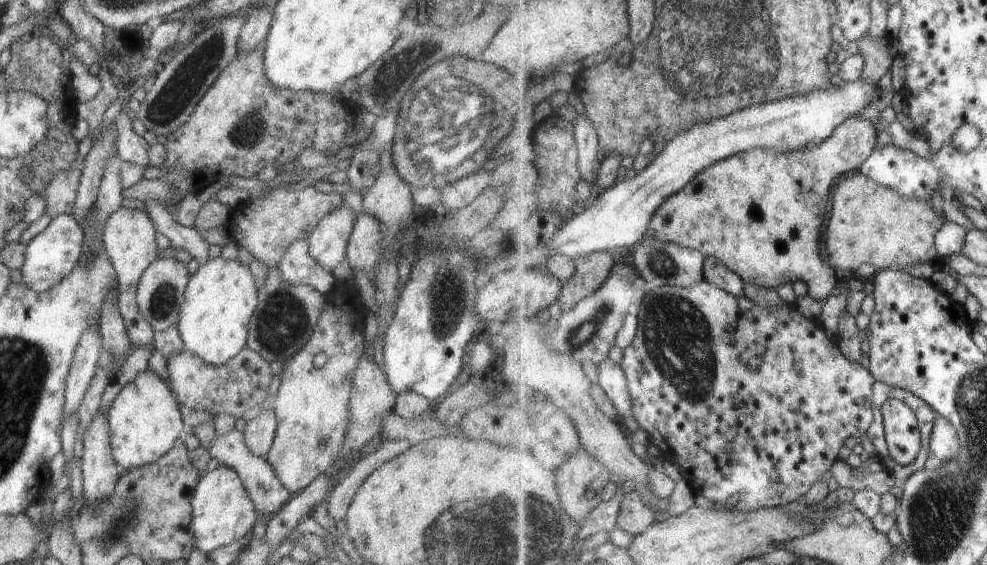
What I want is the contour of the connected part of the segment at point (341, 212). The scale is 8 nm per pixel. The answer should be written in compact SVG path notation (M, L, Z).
M347 206L325 214L309 234L309 253L328 272L347 256L347 244L355 223L355 214Z

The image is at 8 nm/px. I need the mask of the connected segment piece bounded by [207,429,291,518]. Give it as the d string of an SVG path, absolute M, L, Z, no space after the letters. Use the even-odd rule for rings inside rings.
M232 429L225 435L216 432L210 442L210 447L207 448L211 458L220 460L224 465L233 468L243 482L244 488L249 492L252 502L255 504L255 509L264 515L266 518L272 516L288 499L291 498L291 493L280 482L276 476L274 469L266 458L254 456L251 450L248 450L243 434L240 431Z

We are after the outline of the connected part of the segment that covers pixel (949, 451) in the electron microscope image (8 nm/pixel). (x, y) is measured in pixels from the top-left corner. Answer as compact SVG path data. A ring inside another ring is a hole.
M939 416L931 440L930 458L937 462L948 462L959 458L961 442L958 429L946 417Z

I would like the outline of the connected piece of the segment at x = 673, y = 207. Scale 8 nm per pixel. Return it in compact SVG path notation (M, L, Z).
M852 117L833 132L834 138L830 137L826 144L816 144L814 146L808 146L804 150L789 153L757 148L719 162L709 169L698 173L698 176L694 178L694 180L691 180L690 184L685 186L684 190L671 196L658 209L653 220L653 230L650 235L658 237L664 243L678 243L683 247L701 250L707 257L715 256L718 260L724 262L728 268L737 272L747 284L759 284L766 288L777 289L785 284L793 284L796 280L801 280L808 286L808 296L824 303L830 297L830 294L832 294L832 290L834 290L836 286L839 286L840 282L839 277L836 276L834 266L830 266L830 264L822 258L822 228L824 228L826 218L828 218L828 204L830 204L828 198L830 198L830 190L832 190L832 186L836 186L836 184L839 183L838 178L840 178L840 176L844 176L844 174L848 174L848 172L852 172L852 170L857 170L858 172L862 170L864 163L874 154L874 151L877 150L876 148L878 148L880 125L880 122L875 120L864 119L863 117Z

